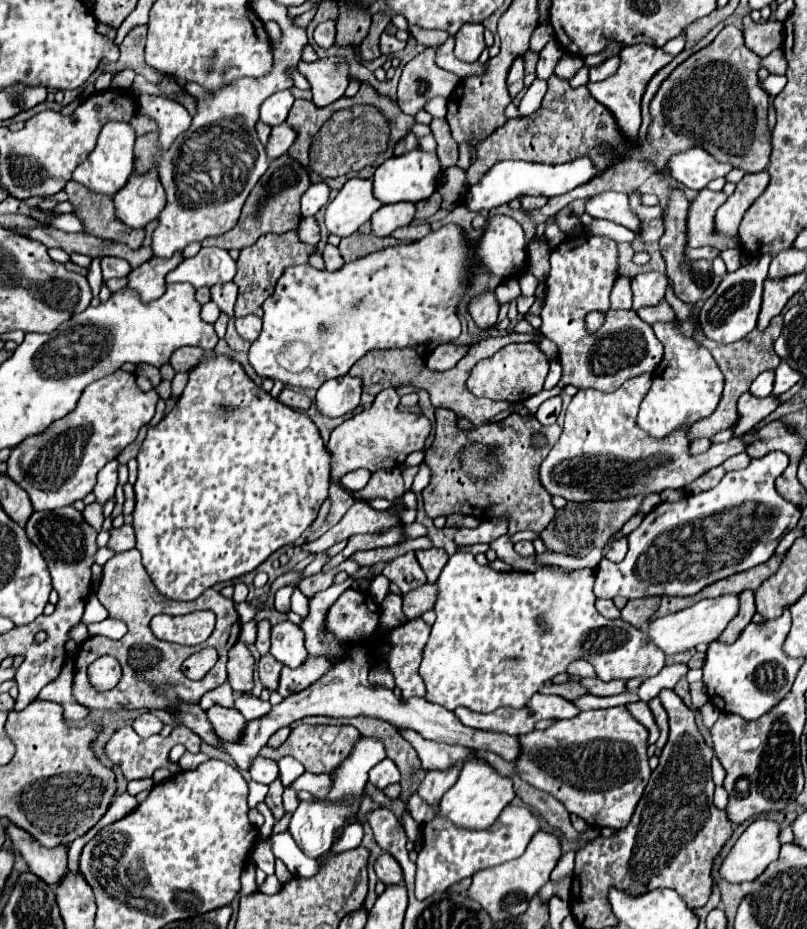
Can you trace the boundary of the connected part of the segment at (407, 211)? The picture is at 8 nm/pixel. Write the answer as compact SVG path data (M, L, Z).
M394 203L394 205L382 205L370 219L372 233L376 237L388 237L398 227L410 225L414 219L414 205L412 203Z

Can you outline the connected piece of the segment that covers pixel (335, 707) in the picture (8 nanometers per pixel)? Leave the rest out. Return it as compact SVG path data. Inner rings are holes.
M362 645L352 647L346 661L330 669L320 681L310 685L308 689L294 693L294 697L286 697L282 703L274 705L266 717L258 717L254 721L246 723L246 729L242 729L242 737L238 741L222 741L220 747L236 761L240 769L248 769L250 761L254 755L260 753L260 749L268 743L270 735L276 733L280 727L288 727L290 723L306 717L306 715L326 715L326 717L376 717L382 721L392 723L398 729L412 729L420 733L424 739L436 741L436 743L446 743L448 745L462 745L470 749L482 749L482 751L492 751L500 755L506 761L514 761L518 757L518 737L510 737L504 733L494 733L494 731L480 731L480 729L470 729L458 721L458 717L442 709L436 703L430 703L426 699L402 699L396 697L390 689L384 689L382 685L370 685L368 683L368 669L370 669L370 653L366 649L360 649Z

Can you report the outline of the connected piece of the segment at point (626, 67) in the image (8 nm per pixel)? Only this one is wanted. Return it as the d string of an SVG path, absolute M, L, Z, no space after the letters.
M630 45L630 47L620 51L620 67L612 77L604 79L602 83L588 83L586 85L588 91L596 97L596 101L600 101L604 107L608 107L614 113L614 117L618 121L618 127L622 129L622 133L630 141L634 141L638 137L638 129L640 129L640 99L642 99L642 93L646 89L646 83L650 81L650 77L658 69L662 69L672 59L674 59L672 55L666 55L658 47Z

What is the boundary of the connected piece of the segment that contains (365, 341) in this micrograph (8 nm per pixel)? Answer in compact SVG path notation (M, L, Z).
M498 213L478 241L472 241L460 225L450 223L420 241L402 243L348 261L338 271L320 271L310 265L290 267L278 279L274 293L264 301L264 327L260 337L252 343L248 359L262 377L278 379L292 387L318 389L324 381L346 375L348 369L372 349L410 347L420 357L428 357L438 345L458 339L462 327L456 311L470 289L474 267L492 275L524 275L528 271L528 245L522 225Z

